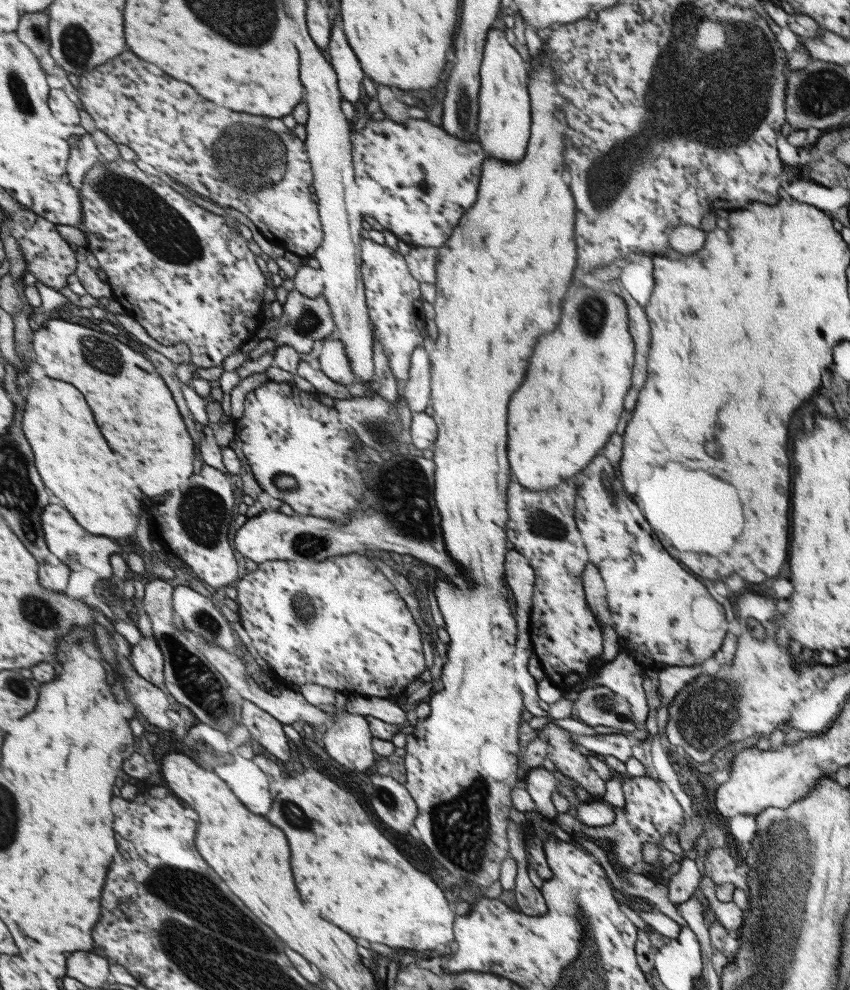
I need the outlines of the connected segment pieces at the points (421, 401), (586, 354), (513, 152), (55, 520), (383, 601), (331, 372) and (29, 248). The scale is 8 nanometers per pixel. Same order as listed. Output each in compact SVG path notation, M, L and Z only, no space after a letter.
M428 344L415 348L411 356L408 383L400 397L412 412L425 412L431 406L431 362Z
M586 286L576 288L576 290L572 288L572 292L568 292L568 300L564 302L564 320L560 322L560 328L556 328L552 334L540 336L540 344L536 346L536 354L532 354L532 368L528 370L528 376L526 376L524 384L520 386L520 392L516 394L516 400L512 400L512 428L508 428L508 440L512 440L512 452L507 453L508 456L512 456L511 474L515 476L515 480L526 485L528 489L536 491L558 487L564 480L577 480L580 472L592 462L592 458L606 446L610 436L616 432L620 414L624 410L624 396L632 384L632 368L634 368L634 341L628 332L627 306L624 299L613 292L600 289L590 290Z
M492 27L487 34L478 91L478 143L492 159L516 162L524 158L530 137L530 98L528 98L528 70L520 54L508 44L504 30Z
M51 504L44 511L44 526L46 526L46 536L48 536L48 544L52 548L52 552L56 554L56 560L68 564L73 571L82 571L90 568L101 579L110 579L114 574L114 566L112 558L116 554L125 554L126 546L120 546L116 539L109 536L100 536L90 532L82 524L78 524L78 520L74 514L70 514L70 510L64 507L64 504Z
M357 553L343 556L336 556L324 562L309 561L286 561L274 560L268 561L258 566L256 572L250 572L238 584L239 592L239 616L245 630L250 634L255 648L260 652L261 656L271 665L276 672L279 681L293 686L300 691L308 684L318 684L324 687L330 687L338 692L347 695L357 694L360 696L376 696L383 699L396 697L396 694L404 692L404 688L414 682L414 678L418 678L424 670L426 670L426 660L424 660L424 646L422 646L422 636L418 625L414 622L410 610L400 594L396 592L396 588L388 582L388 578L380 572L380 568L369 560L365 555Z
M325 340L319 360L322 370L335 381L354 386L361 380L352 366L351 356L342 340Z
M30 209L18 213L7 212L5 225L8 225L14 236L17 236L26 260L29 262L29 272L34 273L40 281L48 286L60 290L66 288L70 282L70 276L77 274L80 268L79 251L70 244L58 230L55 222L36 214Z

